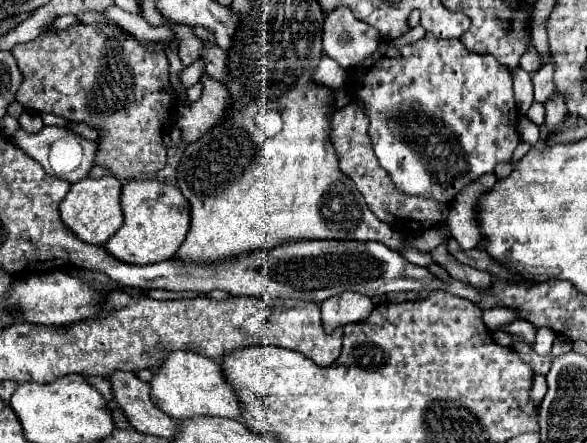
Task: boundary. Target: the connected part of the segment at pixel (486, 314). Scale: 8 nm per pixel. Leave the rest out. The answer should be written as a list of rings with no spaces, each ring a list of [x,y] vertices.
[[[496,308],[496,310],[484,310],[482,312],[482,320],[484,320],[484,326],[490,330],[490,332],[496,332],[496,330],[502,330],[508,322],[514,322],[514,320],[520,320],[520,314],[516,314],[514,310],[508,310],[508,308]]]

